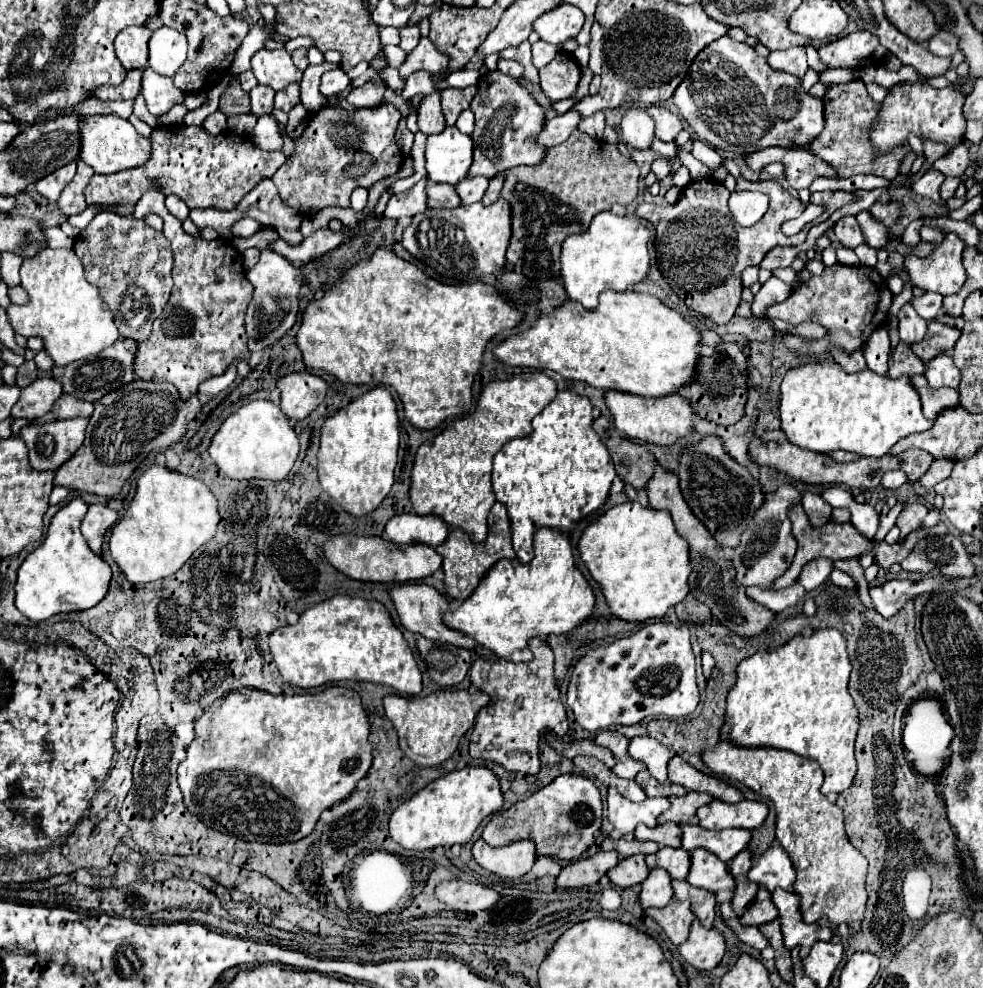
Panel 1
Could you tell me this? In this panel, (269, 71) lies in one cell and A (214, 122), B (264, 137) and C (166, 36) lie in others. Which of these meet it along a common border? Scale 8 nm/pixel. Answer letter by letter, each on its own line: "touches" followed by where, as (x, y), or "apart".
A: apart
B: apart
C: apart

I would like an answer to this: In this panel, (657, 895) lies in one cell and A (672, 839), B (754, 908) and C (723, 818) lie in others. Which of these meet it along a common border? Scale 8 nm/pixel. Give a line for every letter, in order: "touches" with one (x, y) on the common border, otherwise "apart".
A: apart
B: apart
C: apart

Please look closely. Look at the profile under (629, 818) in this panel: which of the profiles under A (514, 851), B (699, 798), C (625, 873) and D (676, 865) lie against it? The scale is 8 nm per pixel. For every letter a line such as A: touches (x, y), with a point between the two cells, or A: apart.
A: apart
B: touches (663, 811)
C: apart
D: apart

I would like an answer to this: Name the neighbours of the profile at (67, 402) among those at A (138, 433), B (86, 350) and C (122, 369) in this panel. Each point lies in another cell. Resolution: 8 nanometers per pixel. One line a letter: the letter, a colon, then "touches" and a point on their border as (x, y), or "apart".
A: touches (92, 410)
B: apart
C: touches (78, 398)

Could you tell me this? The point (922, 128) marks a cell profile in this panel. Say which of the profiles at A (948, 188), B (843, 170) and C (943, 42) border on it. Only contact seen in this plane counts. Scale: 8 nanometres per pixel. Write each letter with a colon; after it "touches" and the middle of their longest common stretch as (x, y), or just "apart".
A: apart
B: touches (868, 137)
C: apart

